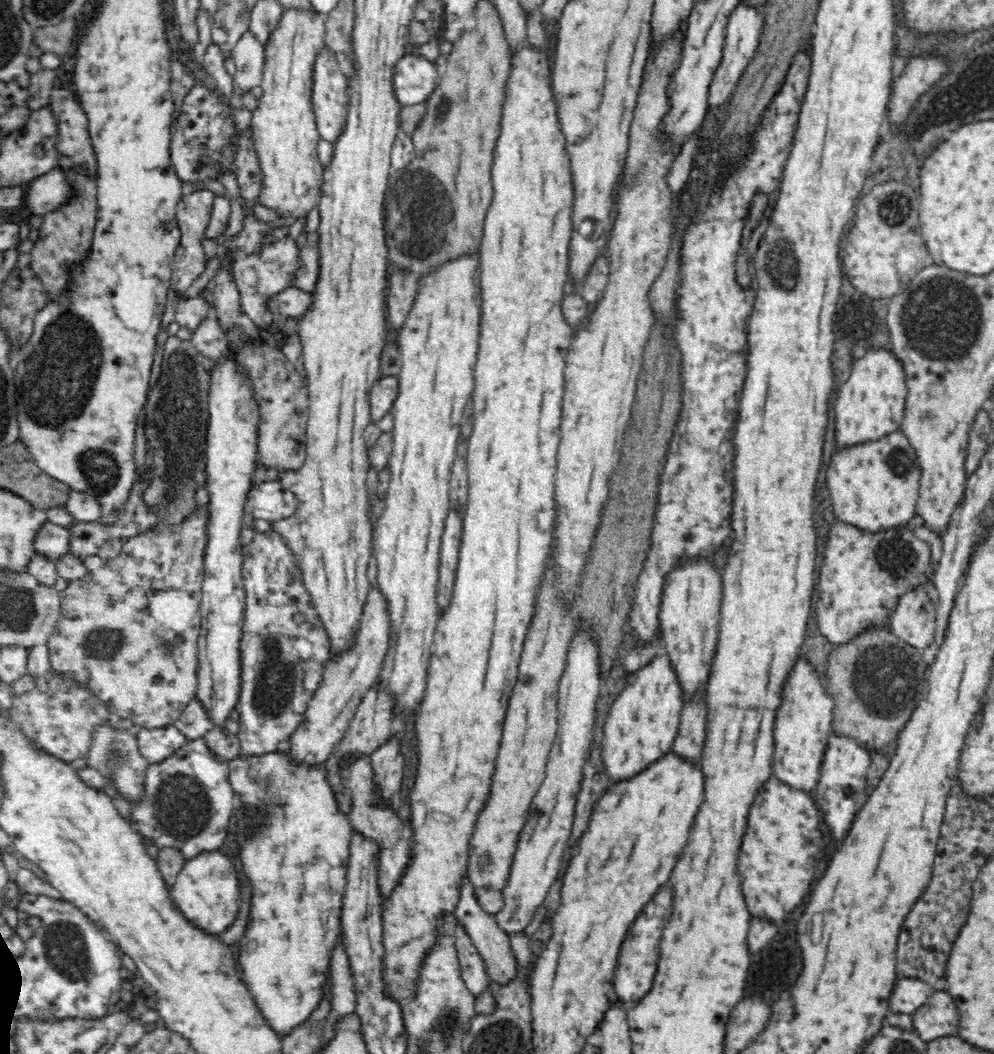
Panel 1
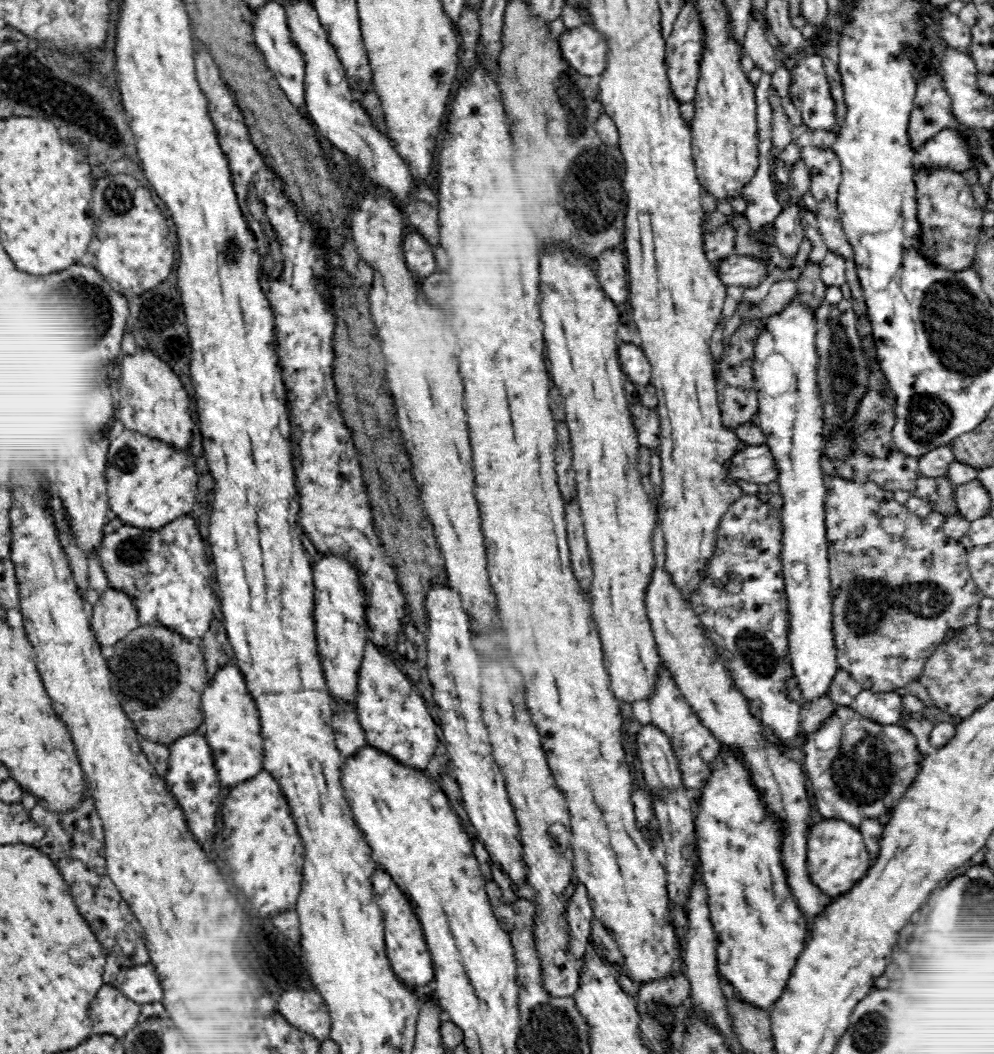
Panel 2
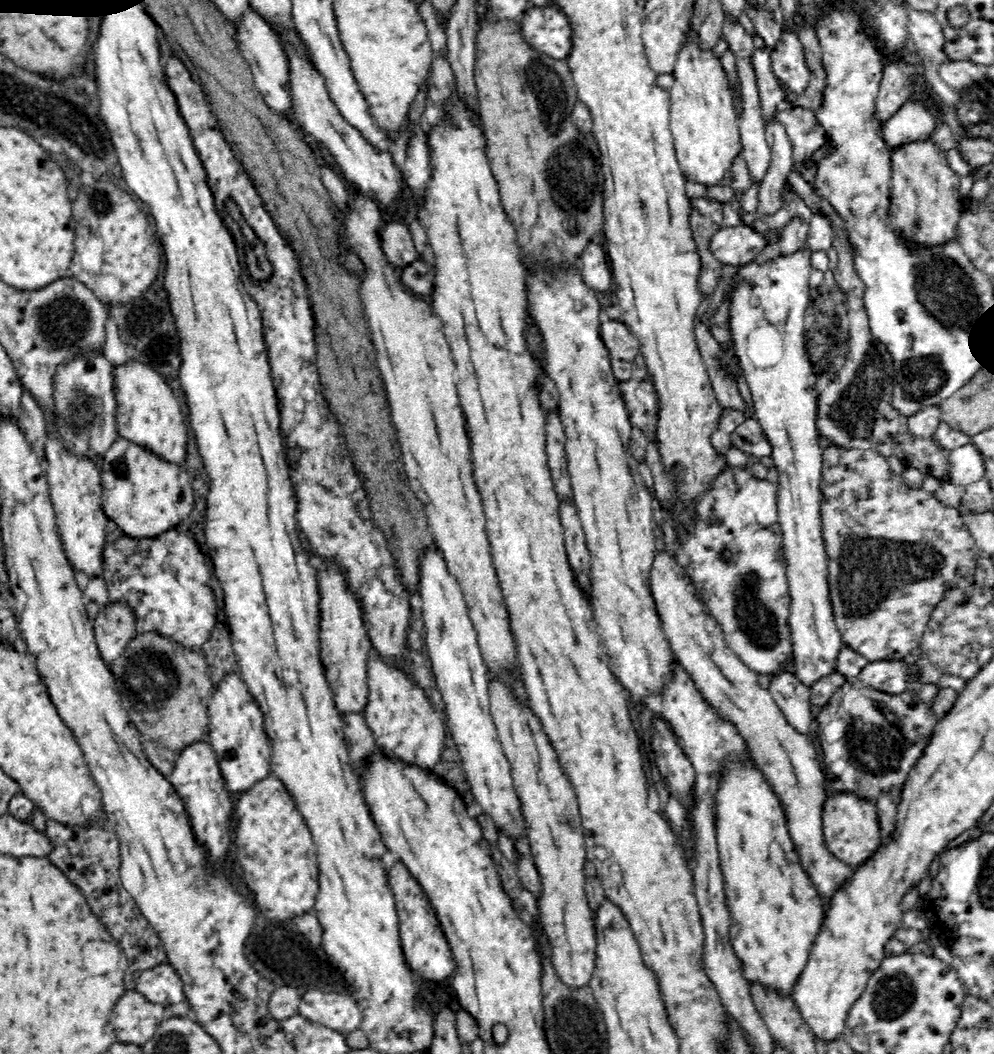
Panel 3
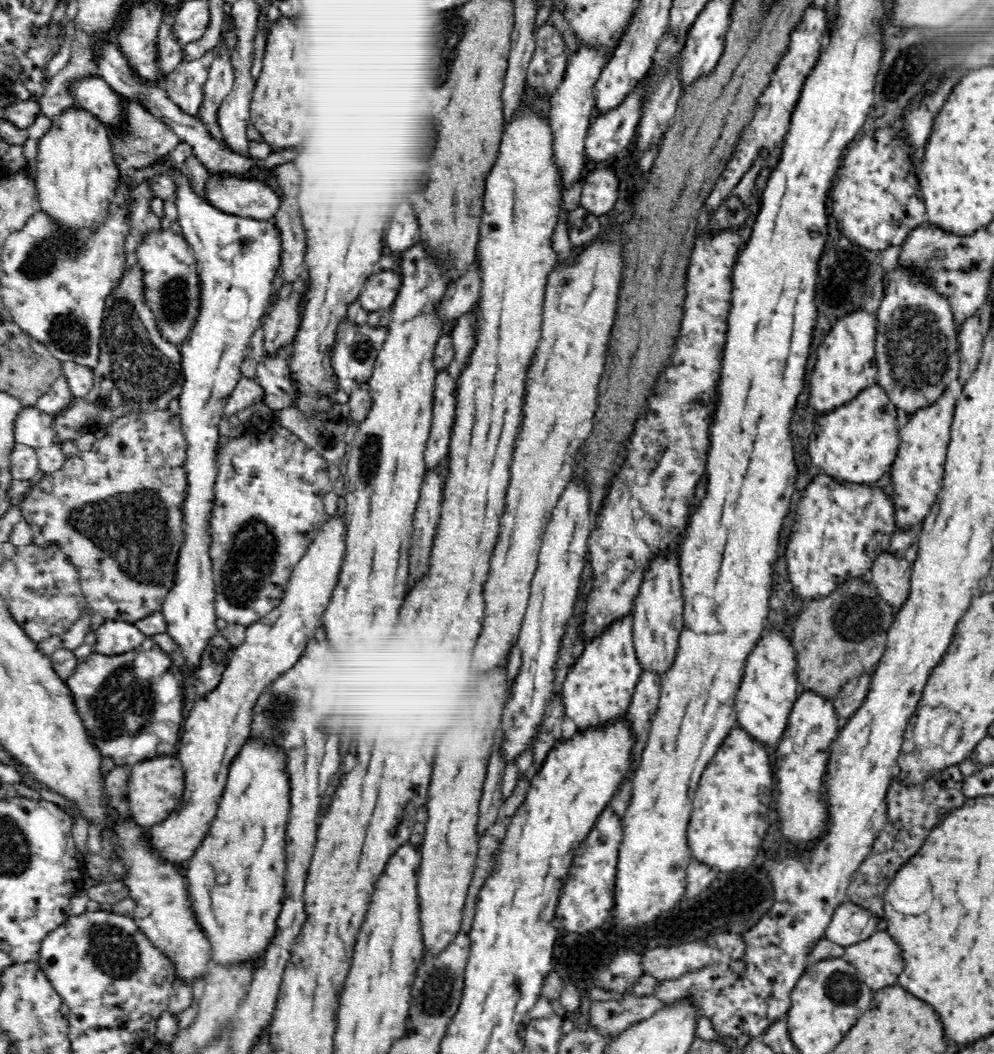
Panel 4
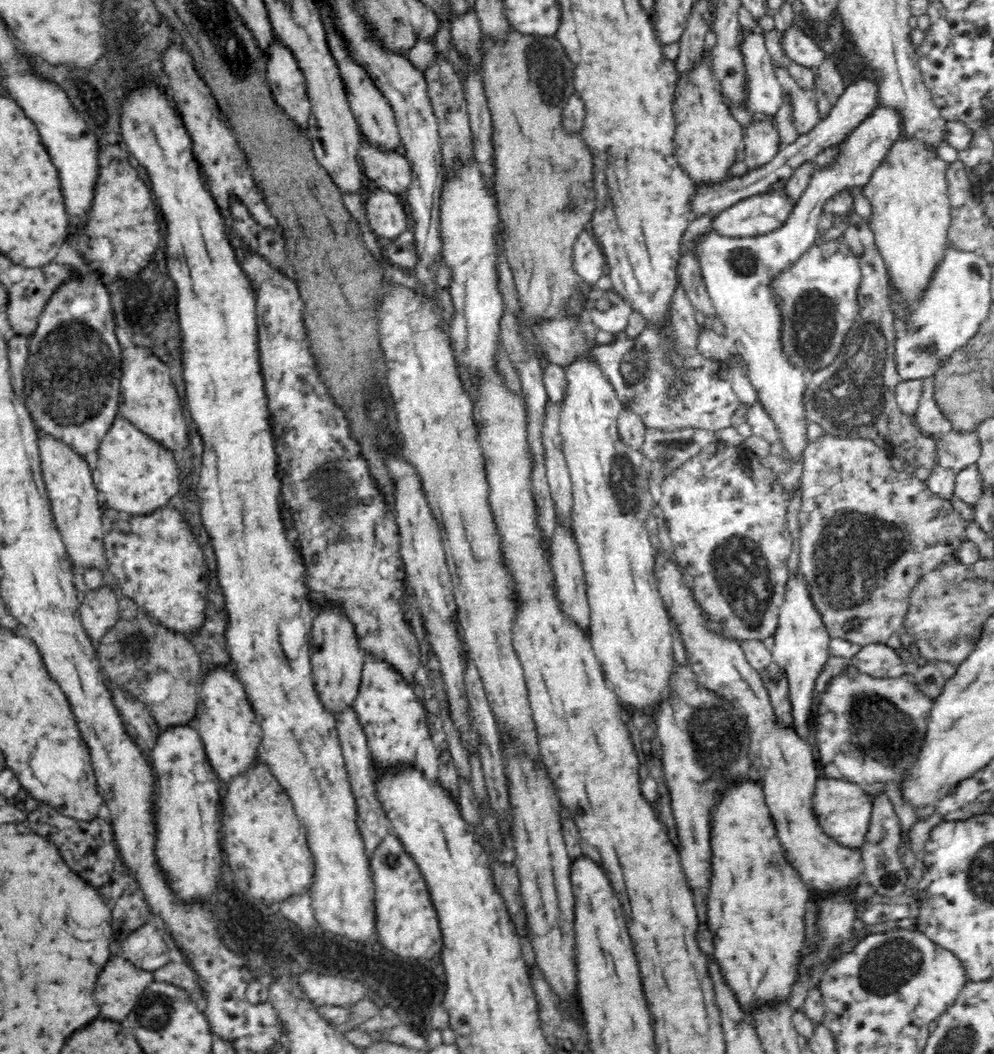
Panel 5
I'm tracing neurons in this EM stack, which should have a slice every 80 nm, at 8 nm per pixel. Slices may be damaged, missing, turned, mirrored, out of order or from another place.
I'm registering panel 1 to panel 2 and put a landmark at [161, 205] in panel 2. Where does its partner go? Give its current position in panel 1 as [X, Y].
[852, 215]

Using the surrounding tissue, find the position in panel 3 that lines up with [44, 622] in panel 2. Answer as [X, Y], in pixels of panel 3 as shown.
[46, 630]

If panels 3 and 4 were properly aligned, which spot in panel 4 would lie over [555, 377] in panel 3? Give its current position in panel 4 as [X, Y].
[441, 328]

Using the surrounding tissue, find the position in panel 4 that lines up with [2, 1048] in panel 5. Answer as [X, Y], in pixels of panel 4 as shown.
[993, 1021]

